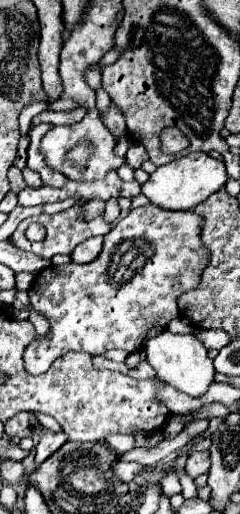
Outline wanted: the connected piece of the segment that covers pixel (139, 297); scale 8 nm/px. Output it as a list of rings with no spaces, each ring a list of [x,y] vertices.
[[[147,203],[131,209],[131,213],[105,235],[105,245],[97,261],[85,265],[67,263],[41,271],[29,289],[29,303],[33,311],[49,321],[51,329],[45,337],[35,337],[25,349],[25,369],[31,375],[41,375],[55,359],[69,351],[85,351],[89,355],[103,355],[109,349],[141,351],[147,339],[159,335],[171,319],[179,317],[179,295],[197,289],[201,283],[201,273],[209,265],[209,249],[201,241],[201,227],[203,217],[195,211],[165,211]]]

